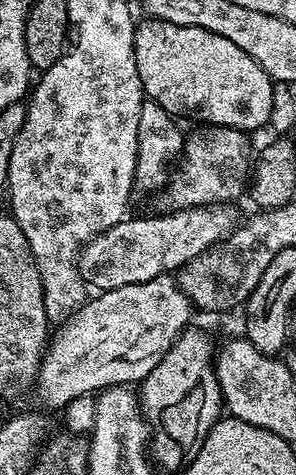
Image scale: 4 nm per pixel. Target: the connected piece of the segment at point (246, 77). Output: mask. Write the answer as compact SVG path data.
M155 17L142 19L137 22L134 31L134 54L143 94L149 100L160 103L160 107L175 118L195 117L198 123L227 125L243 131L258 129L269 122L274 81L262 70L260 63L240 51L236 43L224 39L224 35L204 31L204 27L168 23Z

